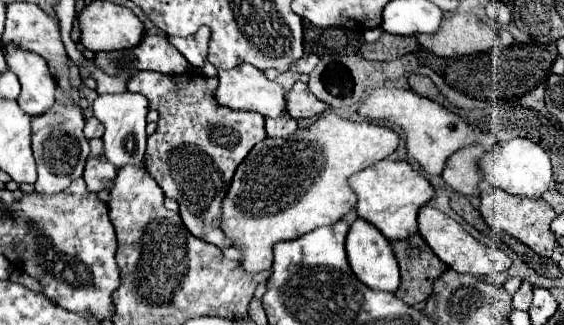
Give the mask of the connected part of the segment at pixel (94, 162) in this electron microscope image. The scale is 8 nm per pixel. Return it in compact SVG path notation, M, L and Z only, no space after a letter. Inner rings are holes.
M91 139L91 153L85 165L83 179L87 183L87 189L93 193L99 191L109 191L113 187L113 179L117 177L117 169L103 159L103 141L101 139Z

